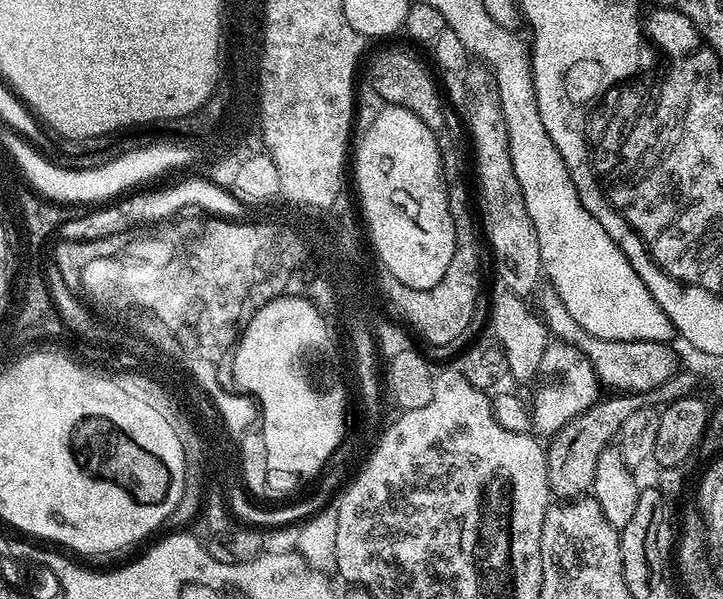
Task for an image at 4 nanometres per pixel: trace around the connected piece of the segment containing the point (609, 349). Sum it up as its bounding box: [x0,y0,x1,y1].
[534,286,678,394]

